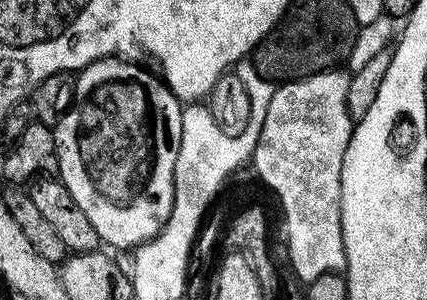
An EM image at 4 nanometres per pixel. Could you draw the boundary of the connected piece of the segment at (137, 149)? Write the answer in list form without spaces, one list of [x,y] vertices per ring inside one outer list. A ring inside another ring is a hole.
[[[103,57],[100,61],[90,63],[85,69],[75,74],[76,98],[72,100],[72,106],[64,112],[60,122],[54,126],[56,134],[56,165],[60,173],[58,180],[70,191],[74,203],[82,207],[82,215],[90,219],[94,231],[98,231],[101,242],[106,246],[113,245],[116,249],[135,250],[137,246],[144,245],[147,241],[160,234],[167,220],[170,219],[170,211],[174,203],[174,167],[178,163],[178,147],[182,143],[182,102],[179,97],[170,92],[168,86],[151,68],[143,69],[143,64],[127,60],[123,57]]]

